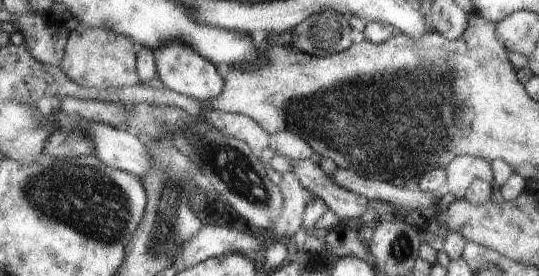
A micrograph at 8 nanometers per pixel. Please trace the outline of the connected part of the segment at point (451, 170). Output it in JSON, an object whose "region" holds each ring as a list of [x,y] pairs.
{"region":[[[470,155],[454,157],[444,167],[445,181],[440,192],[443,192],[447,199],[461,199],[463,197],[464,191],[467,189],[467,187],[469,187],[469,184],[473,180],[480,179],[485,181],[491,181],[492,169],[489,163],[490,162],[486,159]]]}

